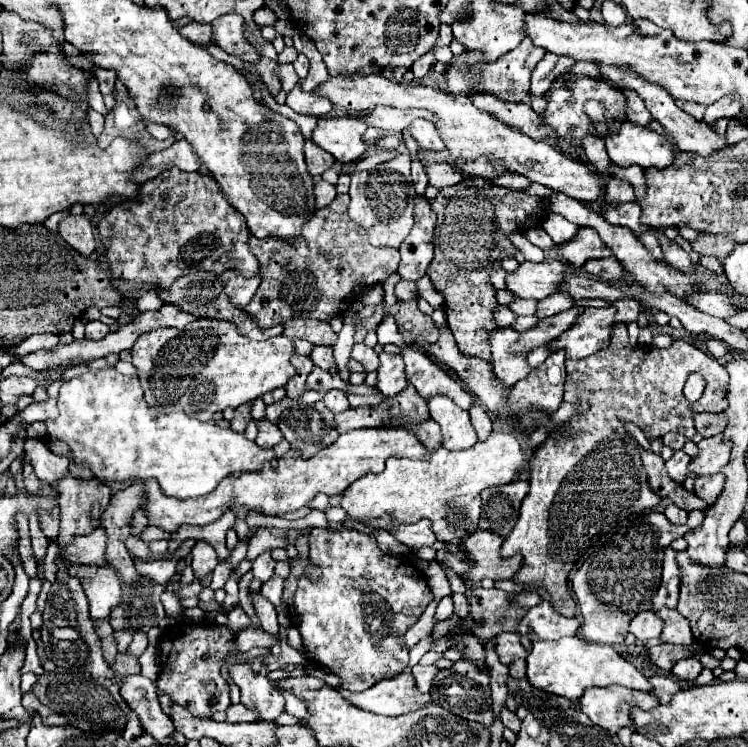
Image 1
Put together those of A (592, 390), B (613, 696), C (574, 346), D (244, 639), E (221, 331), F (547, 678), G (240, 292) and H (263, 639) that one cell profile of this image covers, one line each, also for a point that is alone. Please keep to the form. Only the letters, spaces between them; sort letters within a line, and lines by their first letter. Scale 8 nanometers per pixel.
A
B
C
D H
E
F
G

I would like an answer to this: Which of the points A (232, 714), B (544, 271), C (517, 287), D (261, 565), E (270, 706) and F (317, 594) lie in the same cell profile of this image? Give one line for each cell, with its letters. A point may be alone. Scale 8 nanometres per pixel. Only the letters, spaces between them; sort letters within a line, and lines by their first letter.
A
B C
D
E
F

